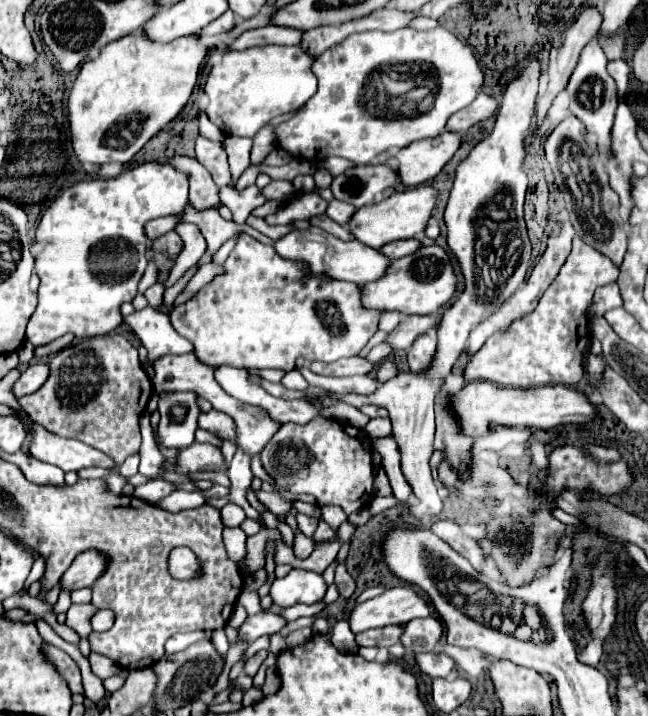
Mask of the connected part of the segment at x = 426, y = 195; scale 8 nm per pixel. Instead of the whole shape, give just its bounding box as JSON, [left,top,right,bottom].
[349,186,437,250]

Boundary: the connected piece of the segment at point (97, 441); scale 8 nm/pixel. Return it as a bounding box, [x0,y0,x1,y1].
[19,334,151,466]

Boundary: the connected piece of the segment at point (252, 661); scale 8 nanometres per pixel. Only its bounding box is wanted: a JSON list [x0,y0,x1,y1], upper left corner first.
[245,650,267,676]

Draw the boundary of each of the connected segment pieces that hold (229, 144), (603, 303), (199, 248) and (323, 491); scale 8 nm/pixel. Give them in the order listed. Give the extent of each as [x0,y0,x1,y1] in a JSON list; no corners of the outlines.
[[225,136,251,188],[587,284,621,318],[169,222,207,286],[261,416,373,516]]

